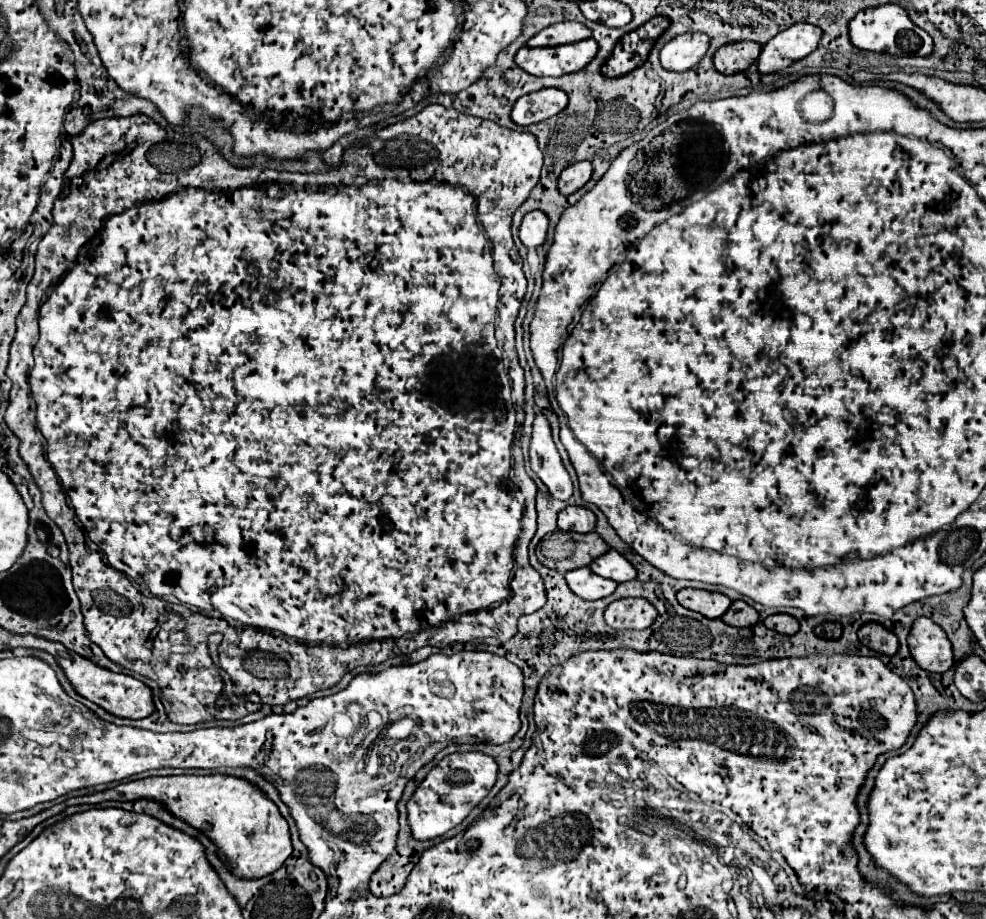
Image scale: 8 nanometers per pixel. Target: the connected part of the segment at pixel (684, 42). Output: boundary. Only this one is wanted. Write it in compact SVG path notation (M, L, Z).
M686 32L674 36L660 50L660 64L666 70L684 72L696 66L708 50L708 36L702 32Z

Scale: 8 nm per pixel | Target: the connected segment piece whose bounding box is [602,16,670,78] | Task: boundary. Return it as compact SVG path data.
M654 16L634 32L620 38L620 42L612 50L612 56L608 56L608 60L602 64L602 74L608 78L618 78L642 66L654 42L668 26L670 20L666 16Z

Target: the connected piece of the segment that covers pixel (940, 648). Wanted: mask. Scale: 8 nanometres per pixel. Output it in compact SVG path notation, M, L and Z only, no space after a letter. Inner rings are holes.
M918 618L908 634L908 646L914 662L926 672L946 672L952 668L952 646L930 618Z

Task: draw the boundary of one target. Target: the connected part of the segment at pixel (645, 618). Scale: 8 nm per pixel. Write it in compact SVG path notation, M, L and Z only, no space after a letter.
M622 598L606 608L604 618L614 630L646 630L656 614L656 608L644 598Z

